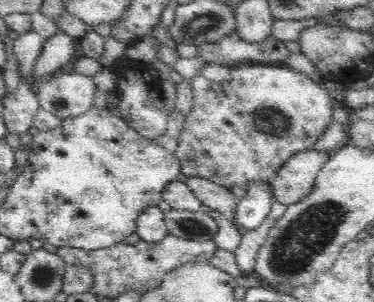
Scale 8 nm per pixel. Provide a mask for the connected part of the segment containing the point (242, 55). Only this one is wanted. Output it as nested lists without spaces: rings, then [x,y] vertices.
[[[230,34],[218,42],[199,44],[197,49],[197,56],[206,62],[221,64],[229,68],[265,62],[282,62],[291,53],[283,41],[272,35],[262,42],[246,42],[238,35]]]

